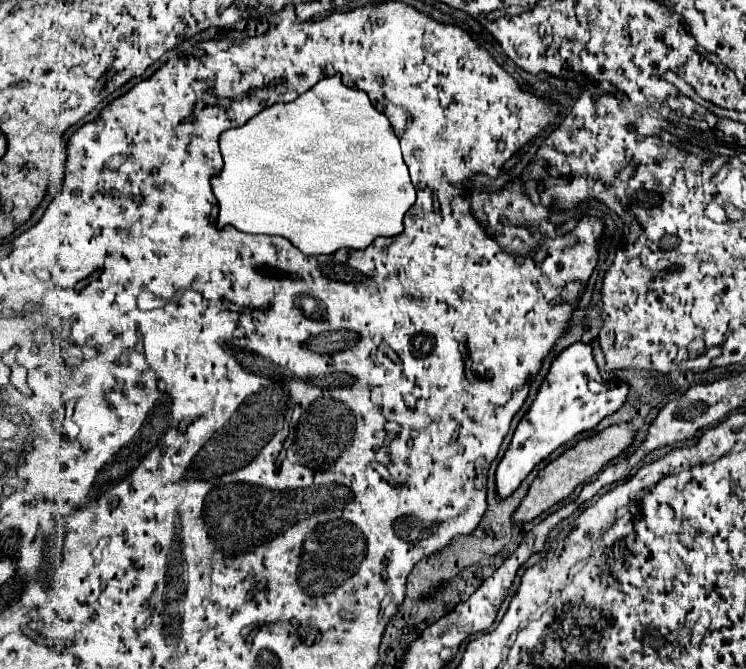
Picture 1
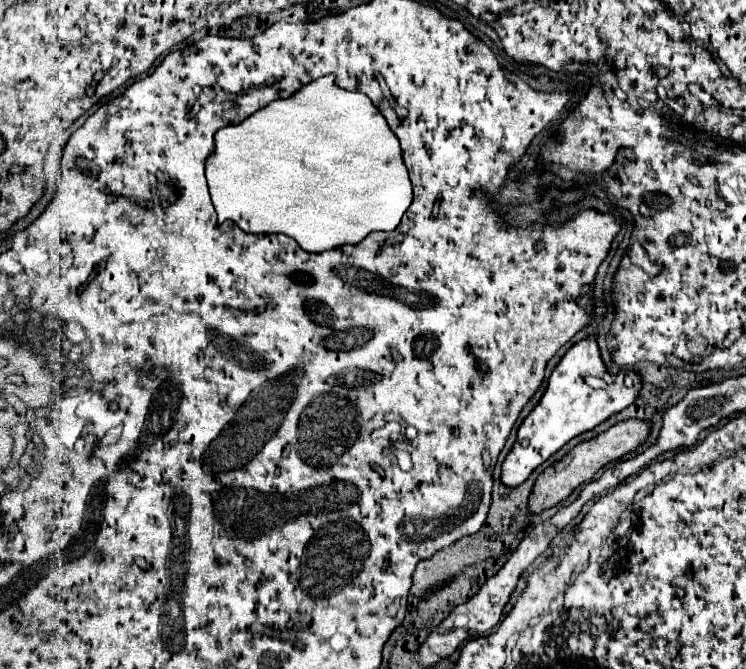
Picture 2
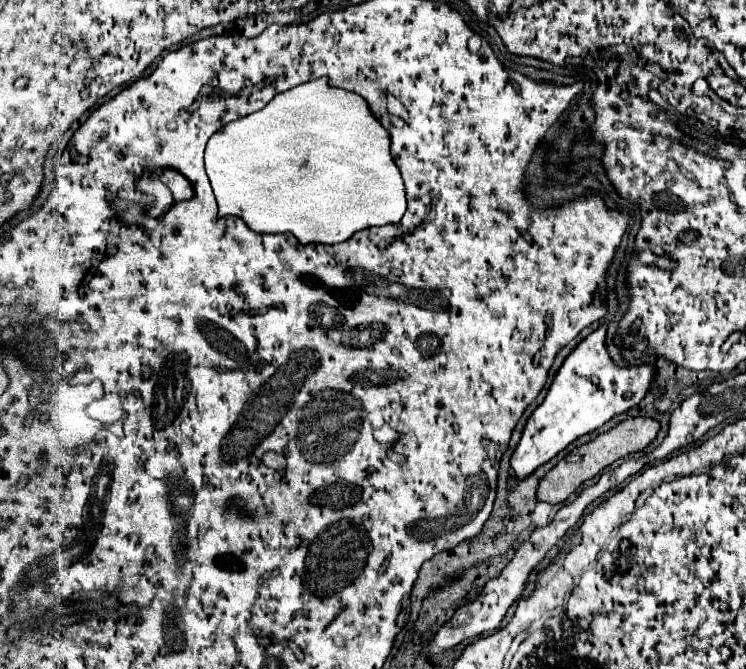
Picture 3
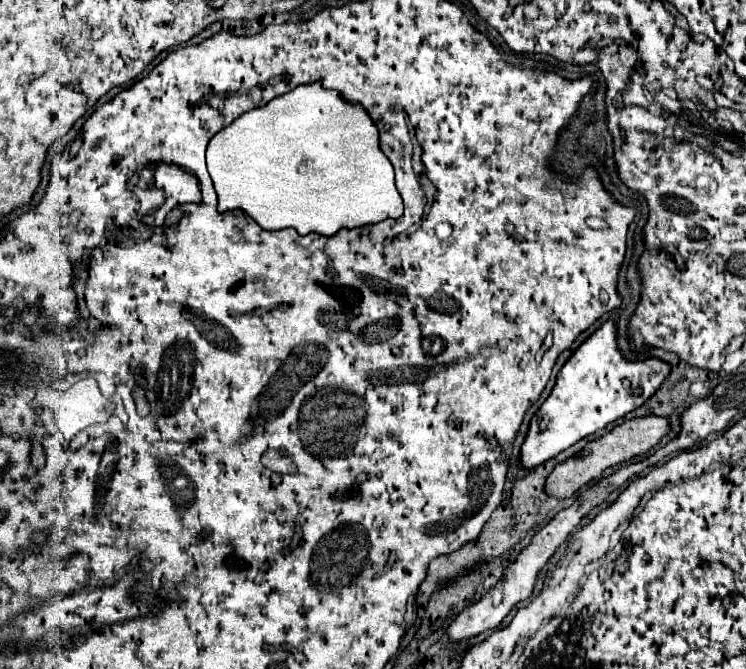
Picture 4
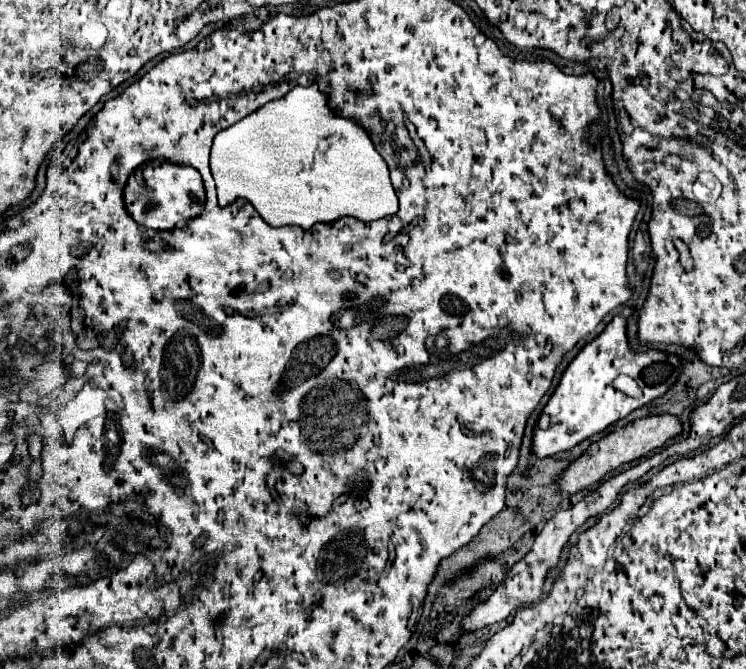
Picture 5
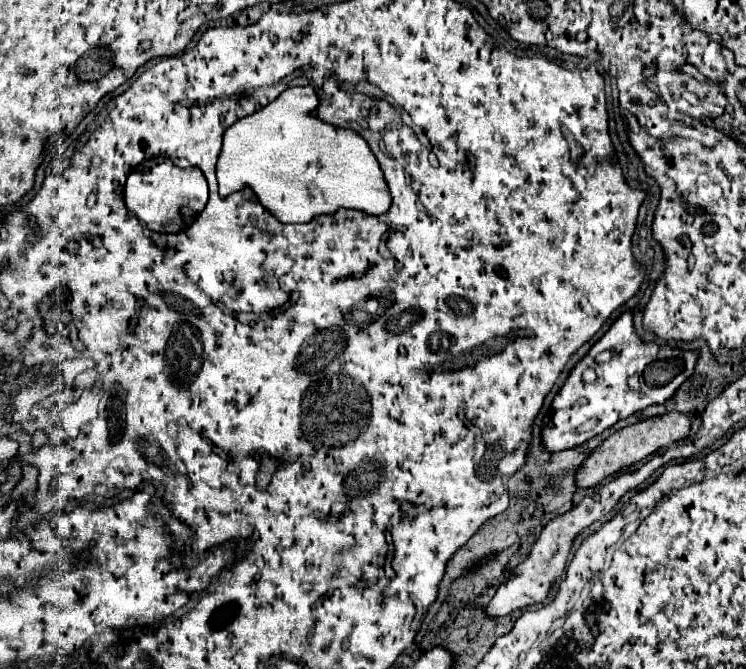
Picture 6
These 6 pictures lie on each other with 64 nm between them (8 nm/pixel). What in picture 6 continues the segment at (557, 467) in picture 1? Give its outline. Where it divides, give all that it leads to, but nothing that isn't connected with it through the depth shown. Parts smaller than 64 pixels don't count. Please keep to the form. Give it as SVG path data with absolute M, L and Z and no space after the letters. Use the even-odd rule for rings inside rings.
M668 412L668 414L662 414L662 416L640 420L632 426L626 426L626 428L614 432L610 438L606 438L596 450L592 450L592 454L588 456L588 460L584 462L584 466L576 474L576 484L580 488L598 486L604 478L610 478L610 476L618 474L620 470L648 458L650 454L656 454L660 448L676 444L680 440L686 440L688 434L690 434L690 418L682 412Z

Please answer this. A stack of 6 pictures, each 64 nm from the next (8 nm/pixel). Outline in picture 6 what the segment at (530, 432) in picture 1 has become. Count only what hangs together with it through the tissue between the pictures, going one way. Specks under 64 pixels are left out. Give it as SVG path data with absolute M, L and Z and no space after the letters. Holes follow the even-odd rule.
M624 312L610 330L598 340L588 356L584 356L576 368L572 370L570 378L558 392L558 396L552 402L552 422L546 430L542 430L542 440L546 450L560 452L568 448L576 448L584 444L586 440L594 438L596 434L602 434L610 426L614 426L618 420L628 418L636 414L638 410L644 410L652 404L664 404L668 402L676 390L692 376L700 354L696 350L682 352L680 348L672 346L658 346L654 342L644 342L638 338L636 328L632 324L632 312ZM610 352L608 360L600 360L600 354ZM594 368L596 380L594 382L582 382L582 372ZM632 376L638 376L640 390L632 390L628 380ZM590 420L598 420L598 424L590 424Z

